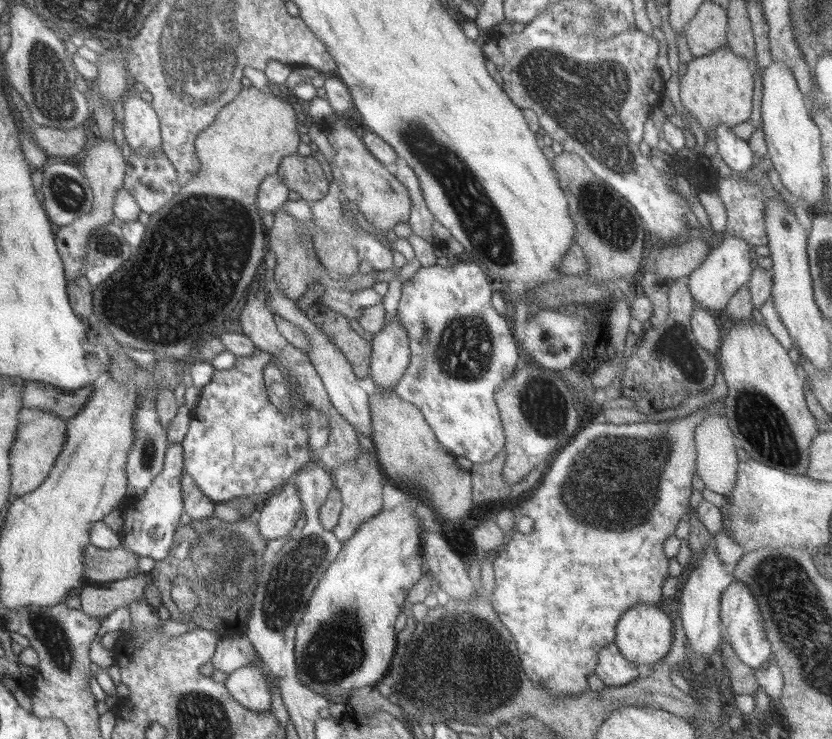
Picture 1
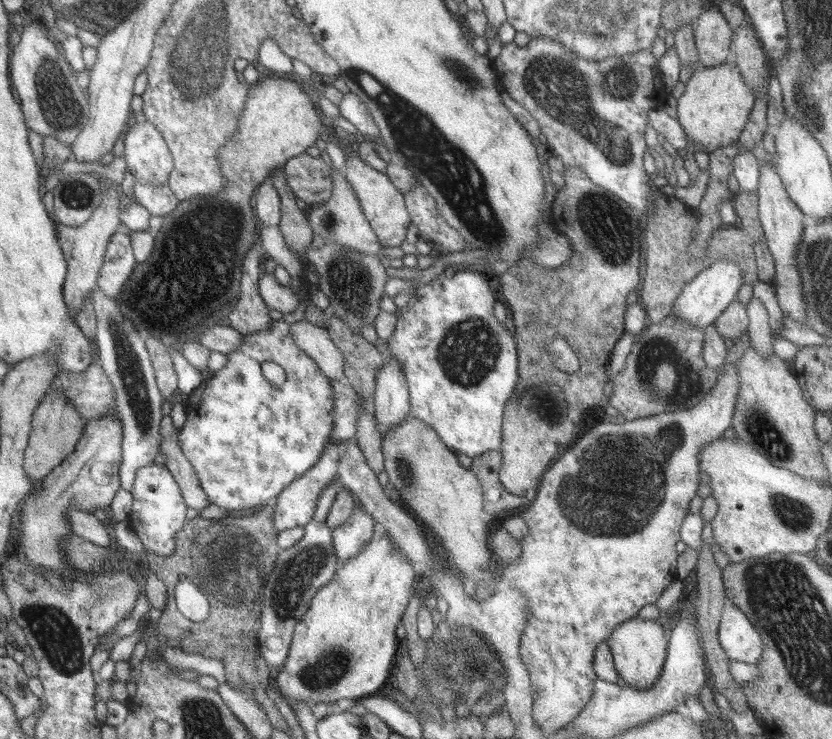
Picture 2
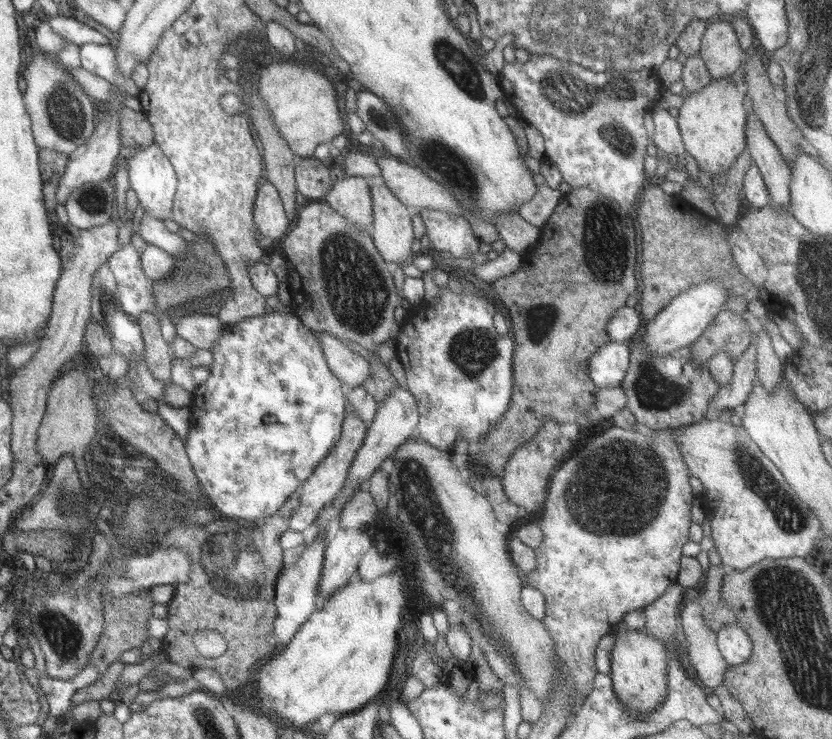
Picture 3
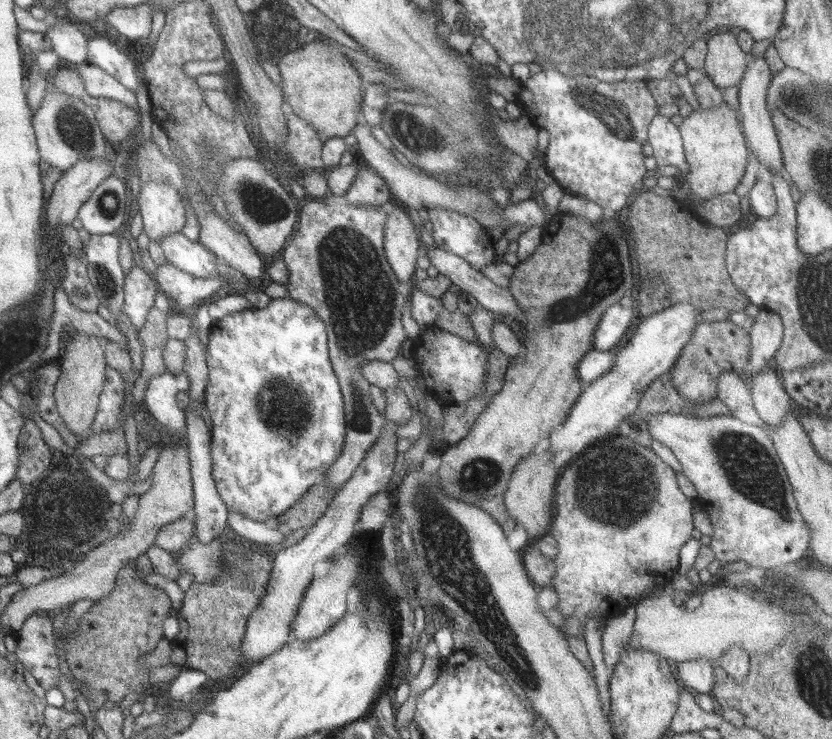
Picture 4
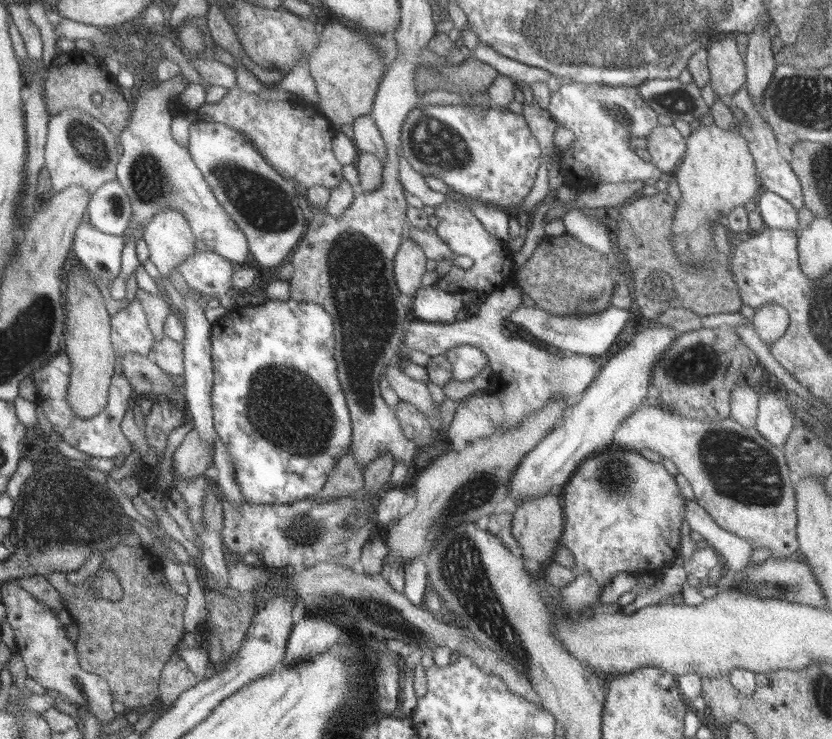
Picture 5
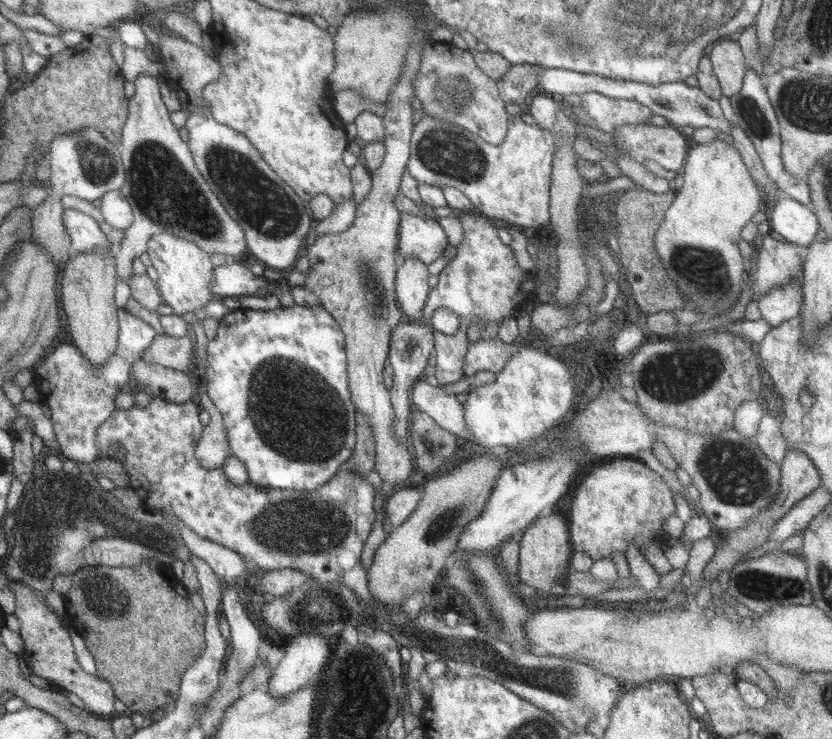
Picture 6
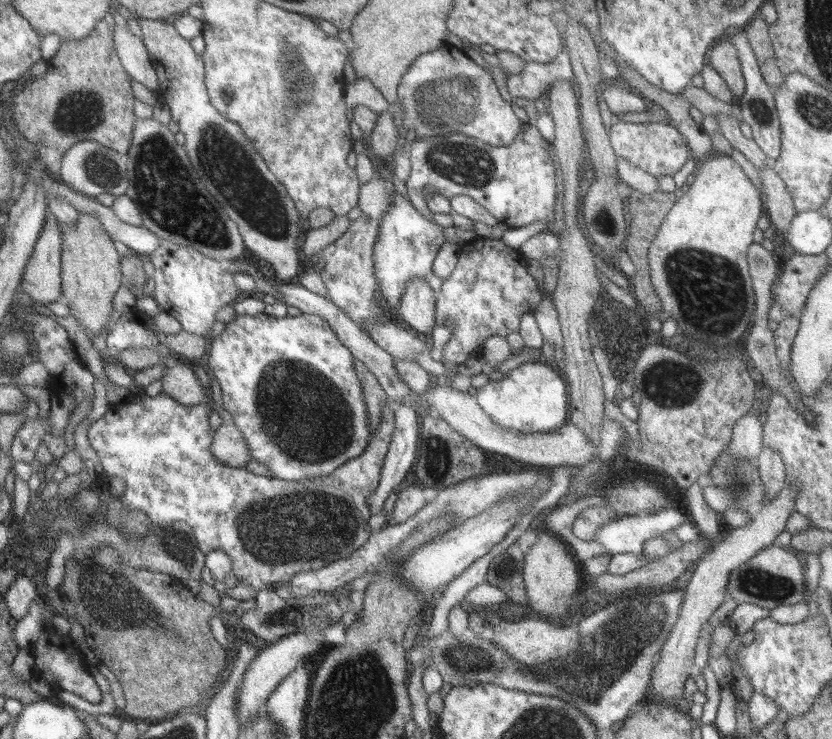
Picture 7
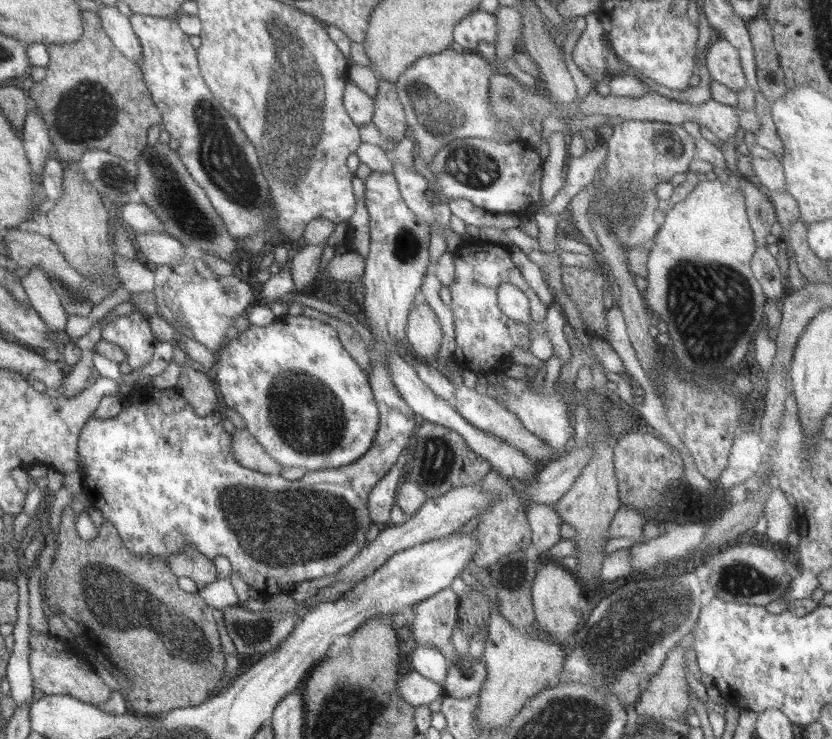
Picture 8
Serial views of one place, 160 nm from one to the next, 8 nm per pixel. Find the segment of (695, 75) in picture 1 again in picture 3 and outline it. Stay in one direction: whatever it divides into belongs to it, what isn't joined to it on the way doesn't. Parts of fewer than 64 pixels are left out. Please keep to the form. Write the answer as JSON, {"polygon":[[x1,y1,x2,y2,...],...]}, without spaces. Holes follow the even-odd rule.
{"polygon":[[731,77,713,79,698,91,690,93,684,99,678,114,678,126,685,150,696,159,698,169,712,180,728,171,731,164,747,148,745,143,745,126,749,101,740,94]]}

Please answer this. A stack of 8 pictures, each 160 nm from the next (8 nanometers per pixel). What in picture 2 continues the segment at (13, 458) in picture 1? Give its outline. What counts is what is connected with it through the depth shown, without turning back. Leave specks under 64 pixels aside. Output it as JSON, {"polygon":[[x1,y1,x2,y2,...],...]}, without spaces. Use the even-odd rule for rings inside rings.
{"polygon":[[50,389,33,414,32,430,27,448,24,450,23,467,26,474,34,482,40,482,48,477,58,465,74,453,74,449,85,434,87,421,64,393]]}

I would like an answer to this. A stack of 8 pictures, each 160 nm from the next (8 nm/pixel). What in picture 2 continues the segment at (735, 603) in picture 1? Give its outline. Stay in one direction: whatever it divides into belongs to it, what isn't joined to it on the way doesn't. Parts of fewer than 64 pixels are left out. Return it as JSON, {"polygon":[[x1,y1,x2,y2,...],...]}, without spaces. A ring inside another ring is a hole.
{"polygon":[[726,600,719,622,718,638,730,661,757,664,764,654,760,633,746,615]]}

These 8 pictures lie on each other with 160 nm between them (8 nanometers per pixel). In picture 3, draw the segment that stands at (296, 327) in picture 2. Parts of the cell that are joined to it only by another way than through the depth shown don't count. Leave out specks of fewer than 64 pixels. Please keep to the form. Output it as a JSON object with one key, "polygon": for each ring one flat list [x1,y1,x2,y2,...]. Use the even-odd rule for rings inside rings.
{"polygon":[[315,332,321,339,322,350,328,359,333,373,344,383,346,388,356,388,365,384,371,373,371,364,366,358,354,353,340,339,327,332]]}

